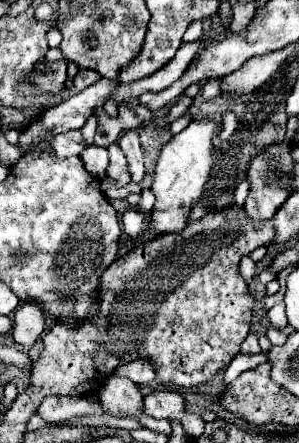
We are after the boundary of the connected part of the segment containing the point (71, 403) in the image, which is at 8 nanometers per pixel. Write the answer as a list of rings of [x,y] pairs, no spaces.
[[[48,396],[40,404],[38,414],[48,422],[58,422],[76,416],[100,416],[106,412],[102,404],[92,404],[84,396]]]

